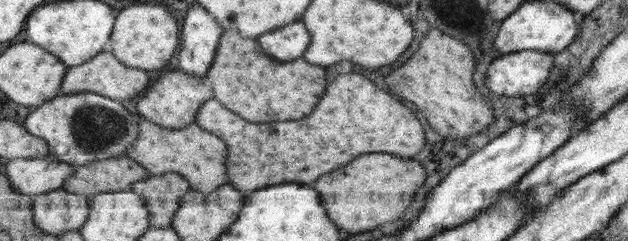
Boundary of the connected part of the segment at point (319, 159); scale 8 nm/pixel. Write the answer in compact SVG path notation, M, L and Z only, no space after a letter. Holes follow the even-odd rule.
M346 73L340 75L332 85L328 85L326 95L320 99L312 115L300 119L300 121L278 121L278 123L248 123L236 113L230 113L224 105L220 105L216 99L210 99L202 105L195 115L195 124L206 131L218 135L228 145L228 177L230 185L234 185L240 191L256 191L268 185L280 185L280 183L314 183L318 177L350 163L352 159L364 155L364 153L376 153L386 151L402 157L412 157L424 149L424 129L420 127L418 119L412 115L408 107L380 91L372 81L358 73ZM256 155L262 157L274 157L274 159L256 159Z

